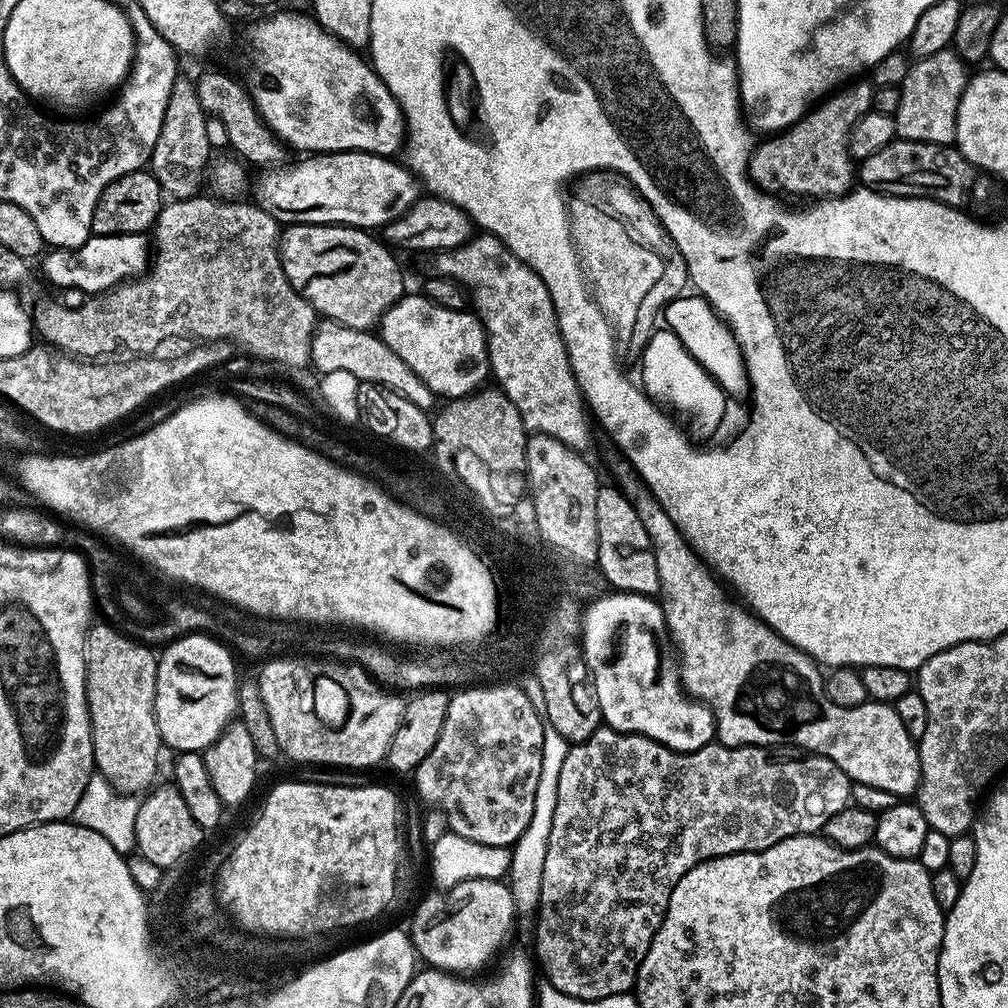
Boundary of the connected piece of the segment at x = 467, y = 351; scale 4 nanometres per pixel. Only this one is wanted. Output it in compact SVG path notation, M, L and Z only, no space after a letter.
M405 294L397 304L384 312L378 325L378 335L384 345L389 347L437 397L466 396L469 392L479 389L485 383L484 375L489 375L490 348L486 343L484 325L471 311L442 307L422 294Z

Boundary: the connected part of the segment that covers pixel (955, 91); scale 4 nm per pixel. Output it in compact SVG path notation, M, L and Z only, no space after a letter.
M955 54L917 59L898 85L900 101L894 117L897 137L902 140L917 140L923 144L951 145L956 139L958 102L970 79L967 70L969 71L965 61Z

